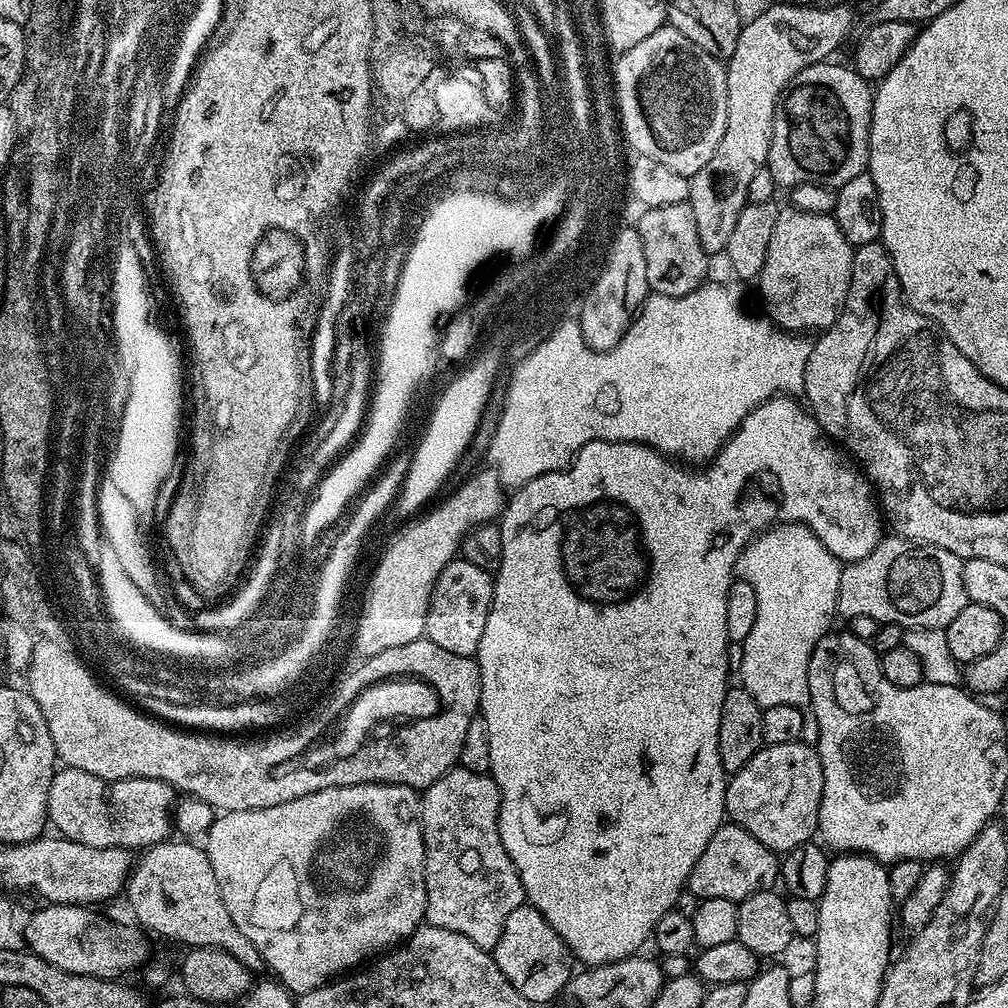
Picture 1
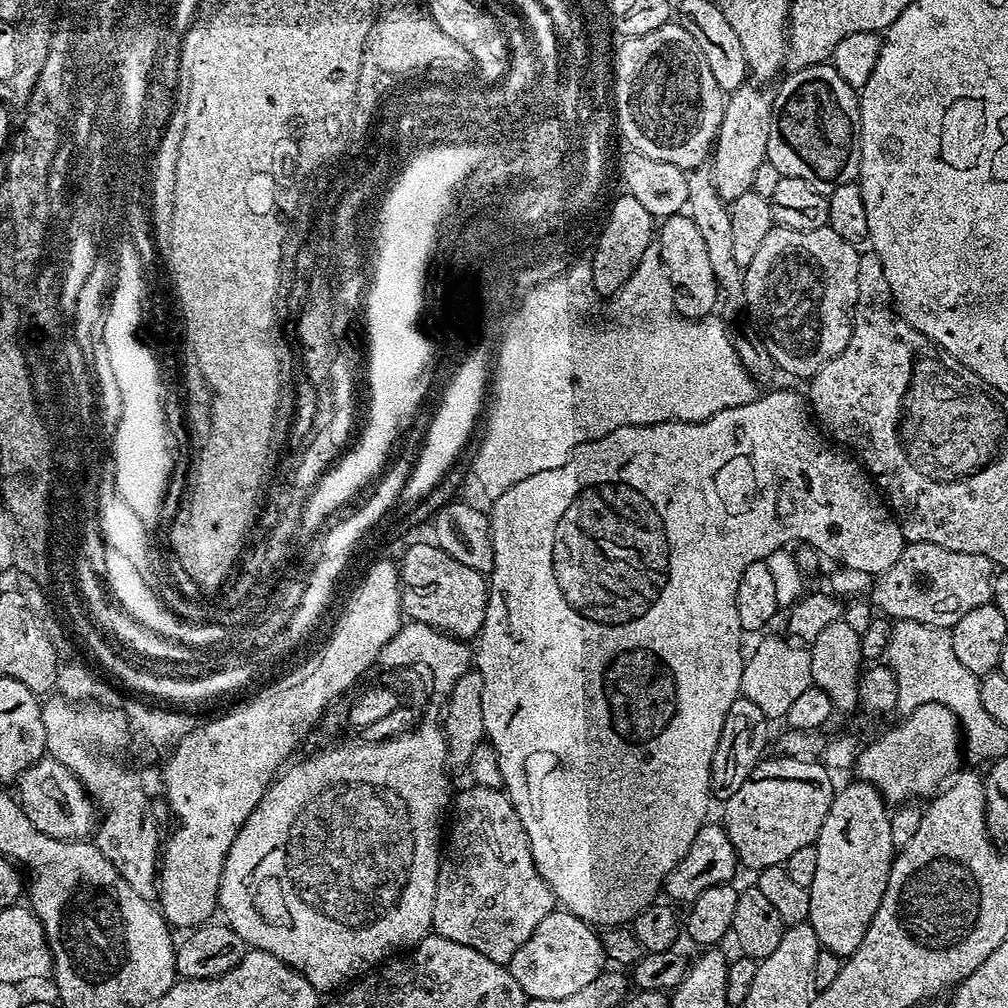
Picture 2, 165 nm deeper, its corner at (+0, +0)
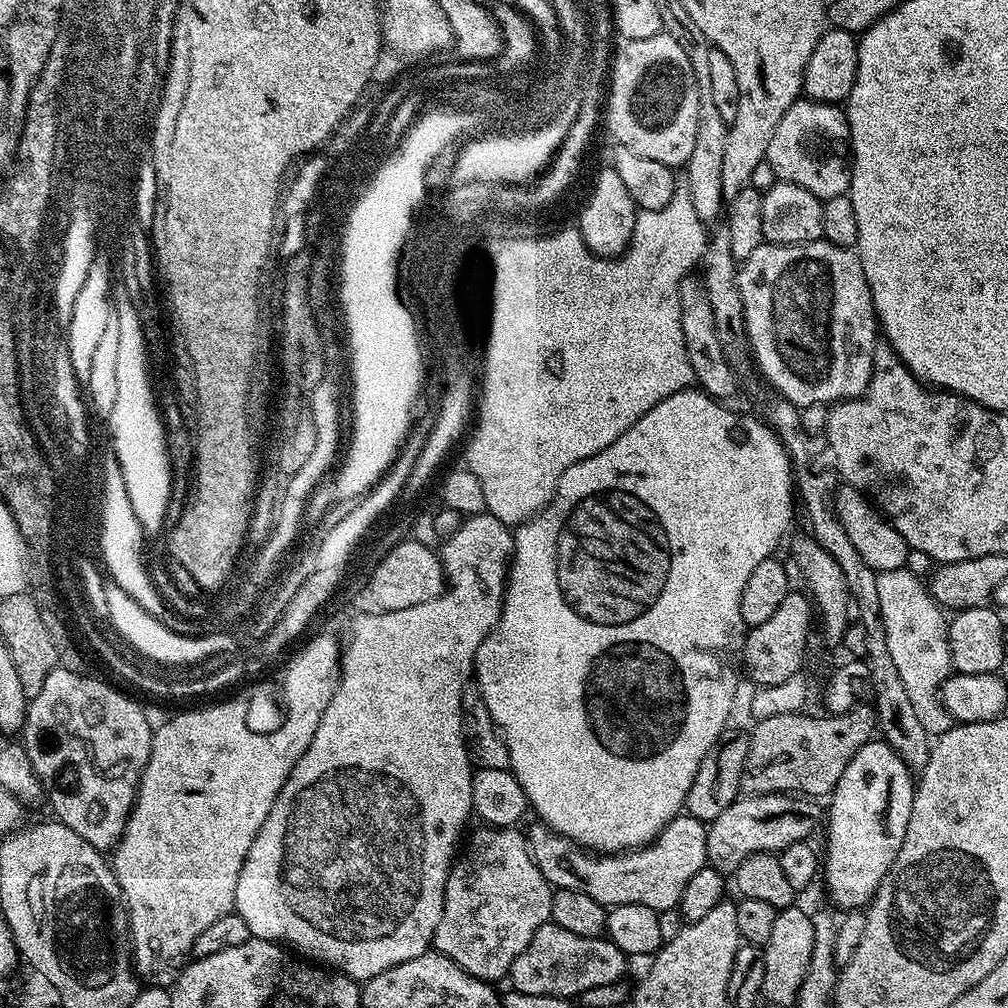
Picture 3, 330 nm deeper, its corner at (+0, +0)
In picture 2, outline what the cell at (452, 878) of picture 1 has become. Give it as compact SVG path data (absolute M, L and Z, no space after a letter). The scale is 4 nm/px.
M477 784L467 787L455 793L450 808L450 827L434 894L432 932L471 946L478 954L506 966L518 946L534 934L538 922L554 910L554 897L534 866L526 826L522 826L508 793Z

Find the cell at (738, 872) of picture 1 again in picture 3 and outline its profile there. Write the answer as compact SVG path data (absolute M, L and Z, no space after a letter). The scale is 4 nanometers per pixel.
M687 814L675 816L666 827L657 834L651 844L623 854L589 854L581 850L572 841L559 836L553 828L543 822L535 822L526 828L528 848L532 851L534 862L538 870L552 885L553 889L569 888L570 890L582 890L594 898L594 902L605 906L617 904L637 904L638 906L650 906L650 910L662 913L675 909L682 898L682 890L698 870L702 870L708 864L706 854L706 834L708 833L705 821Z

